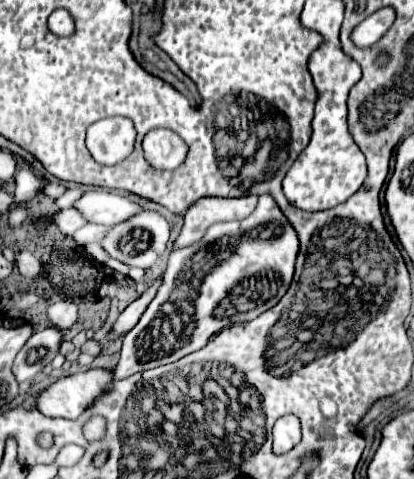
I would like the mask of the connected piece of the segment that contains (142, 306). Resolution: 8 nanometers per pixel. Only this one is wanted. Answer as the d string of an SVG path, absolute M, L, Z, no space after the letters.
M158 278L156 280L156 284L154 286L150 286L138 300L134 300L122 314L120 314L120 318L118 318L118 322L116 322L116 326L114 326L114 332L110 334L110 338L114 338L114 336L118 336L118 334L124 334L124 332L128 332L130 328L134 328L134 324L140 320L140 316L142 316L142 312L146 310L146 306L150 304L150 300L154 298L154 294L156 294L156 290L158 290L158 286L160 286L160 282L162 282L162 278Z

